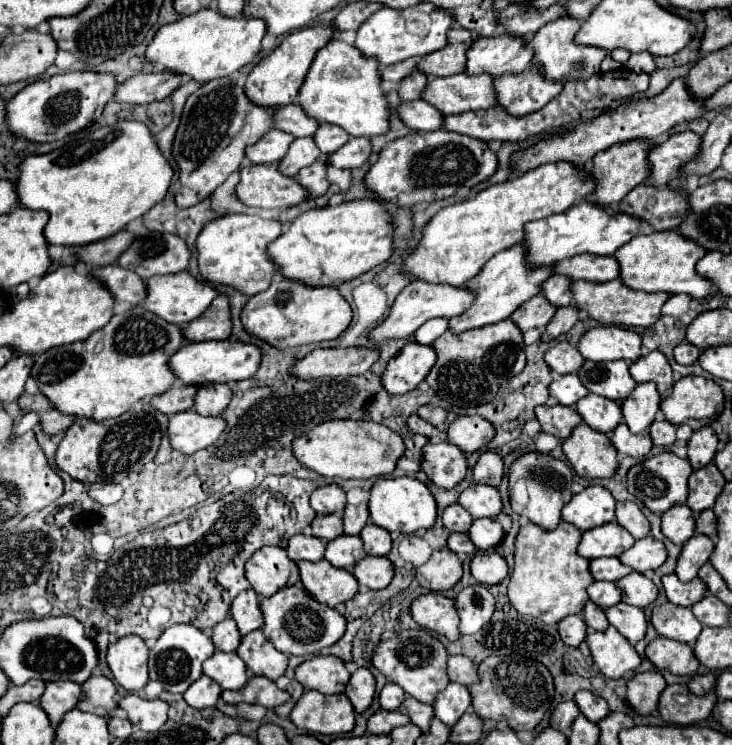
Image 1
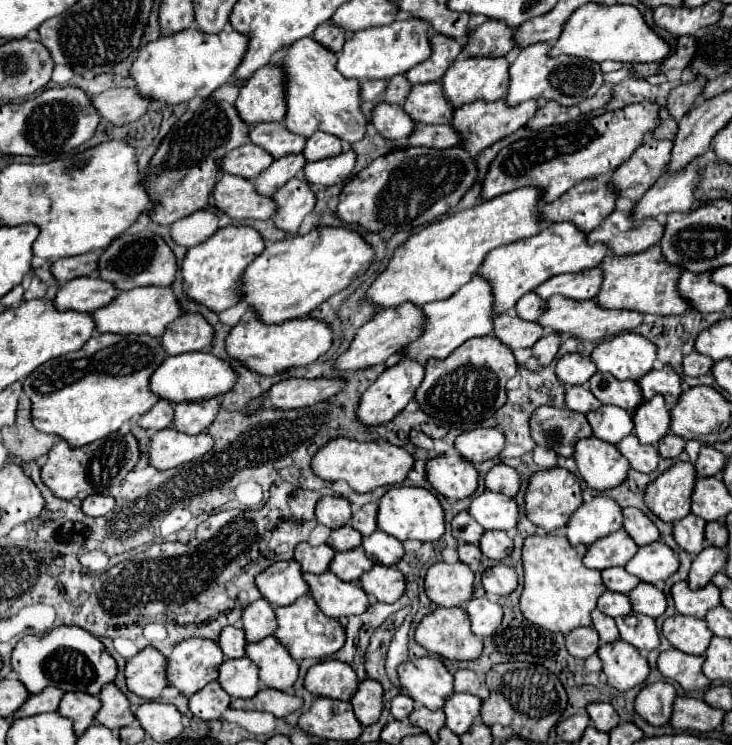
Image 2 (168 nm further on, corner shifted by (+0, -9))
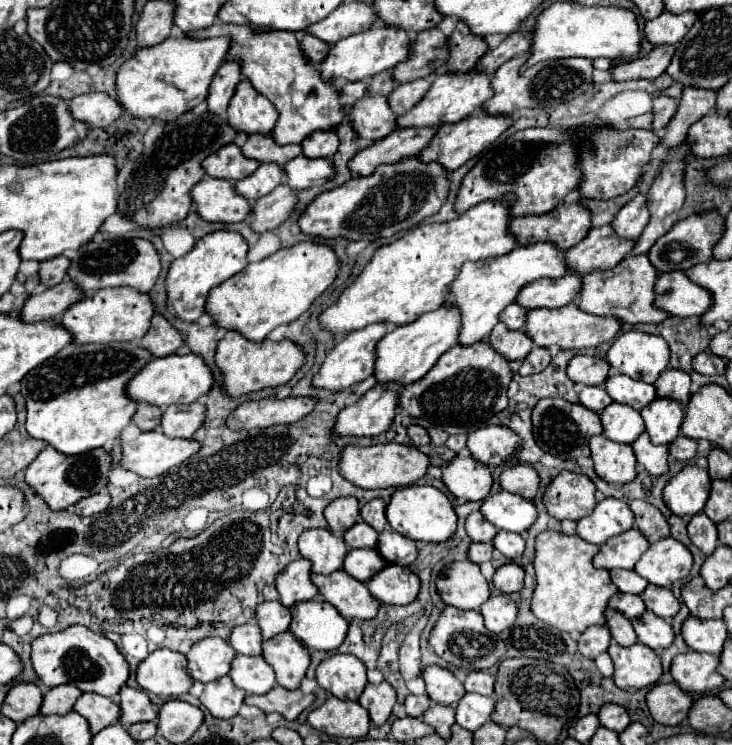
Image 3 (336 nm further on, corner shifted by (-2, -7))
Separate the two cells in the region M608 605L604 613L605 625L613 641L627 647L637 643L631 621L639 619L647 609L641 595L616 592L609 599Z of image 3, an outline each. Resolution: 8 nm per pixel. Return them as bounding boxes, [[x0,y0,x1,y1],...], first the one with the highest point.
[[608,592,647,621],[604,607,637,647]]

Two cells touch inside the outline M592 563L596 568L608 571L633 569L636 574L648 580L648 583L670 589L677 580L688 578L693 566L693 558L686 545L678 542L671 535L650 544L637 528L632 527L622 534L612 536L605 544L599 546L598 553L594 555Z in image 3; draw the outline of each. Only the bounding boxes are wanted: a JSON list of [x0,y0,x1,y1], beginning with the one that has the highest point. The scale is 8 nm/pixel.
[[592,527,650,569],[633,535,692,589]]

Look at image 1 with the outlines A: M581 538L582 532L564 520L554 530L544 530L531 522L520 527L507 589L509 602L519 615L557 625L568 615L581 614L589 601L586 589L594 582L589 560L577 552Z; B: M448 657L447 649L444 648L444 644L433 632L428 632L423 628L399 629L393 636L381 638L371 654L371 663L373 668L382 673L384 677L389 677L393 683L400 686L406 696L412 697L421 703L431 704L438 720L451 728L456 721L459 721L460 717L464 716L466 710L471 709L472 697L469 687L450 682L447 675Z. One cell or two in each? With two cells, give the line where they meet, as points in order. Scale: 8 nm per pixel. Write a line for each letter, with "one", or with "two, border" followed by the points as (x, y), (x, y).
A: one
B: two, border (450, 682), (435, 695), (431, 703)

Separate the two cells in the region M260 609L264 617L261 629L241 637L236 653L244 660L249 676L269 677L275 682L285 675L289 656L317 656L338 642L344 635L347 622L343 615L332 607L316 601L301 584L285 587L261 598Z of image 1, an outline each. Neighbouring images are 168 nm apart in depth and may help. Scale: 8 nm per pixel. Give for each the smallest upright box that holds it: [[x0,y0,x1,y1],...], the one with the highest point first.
[[260,584,347,656],[236,629,289,682]]

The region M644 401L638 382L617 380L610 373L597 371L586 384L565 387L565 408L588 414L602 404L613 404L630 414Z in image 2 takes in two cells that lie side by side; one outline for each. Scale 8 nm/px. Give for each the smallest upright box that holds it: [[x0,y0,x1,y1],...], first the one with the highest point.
[[586,371,645,415],[565,384,602,414]]

